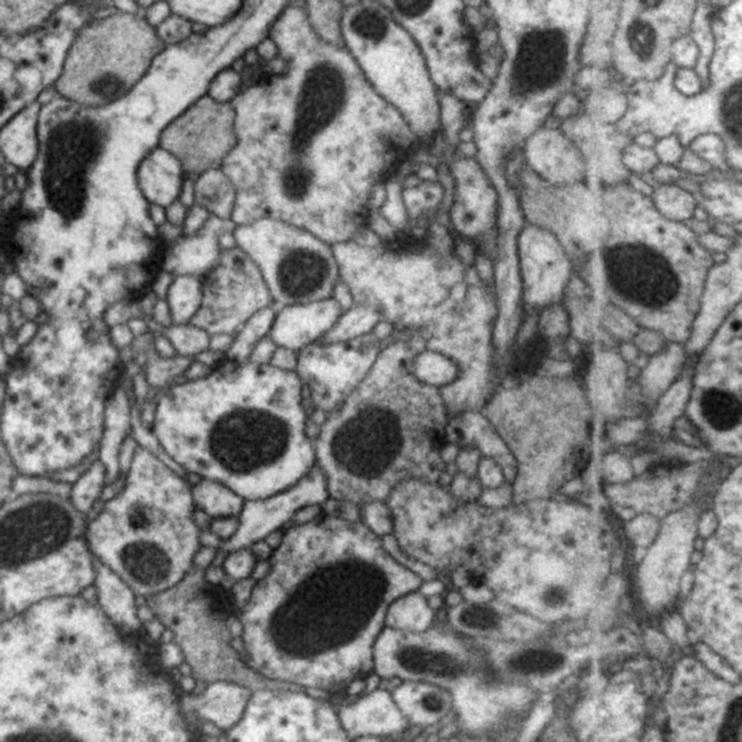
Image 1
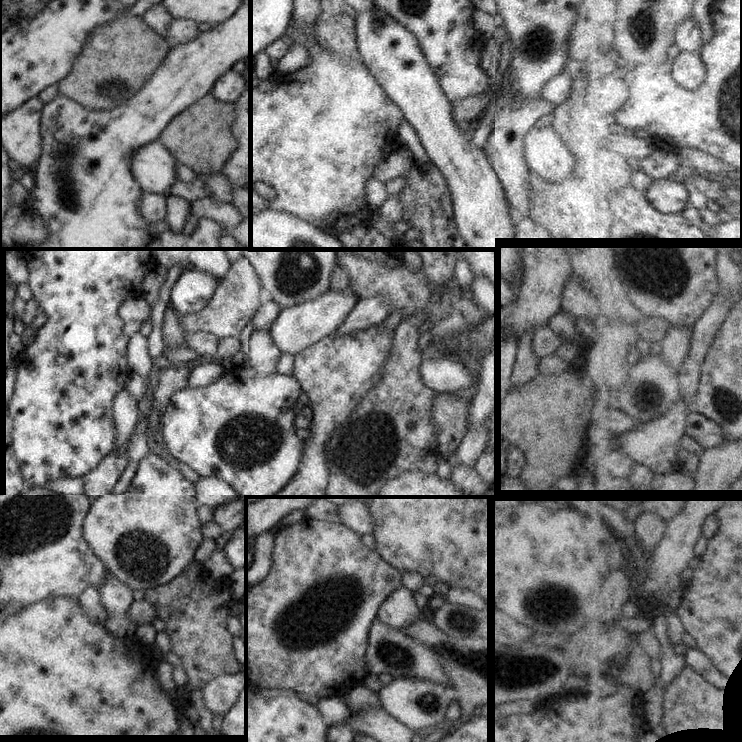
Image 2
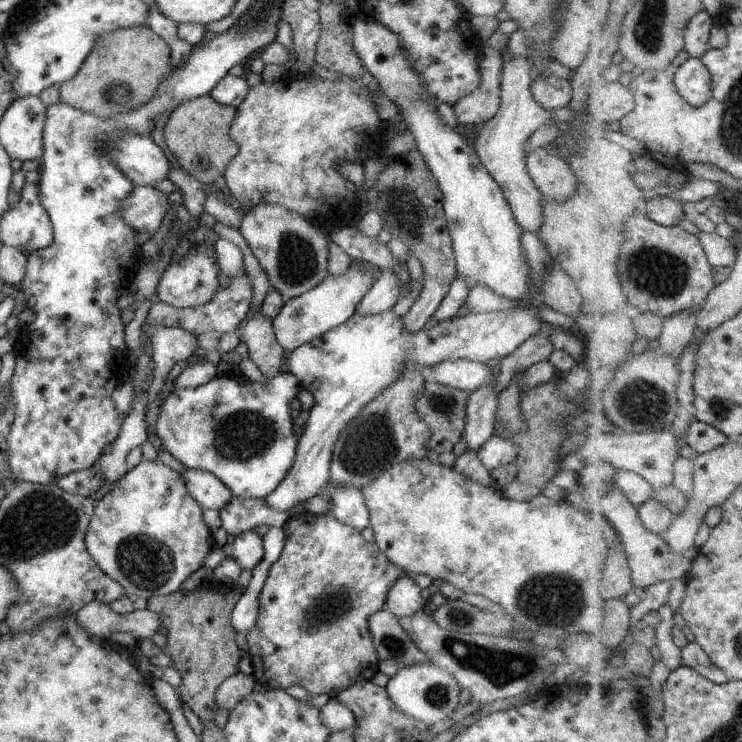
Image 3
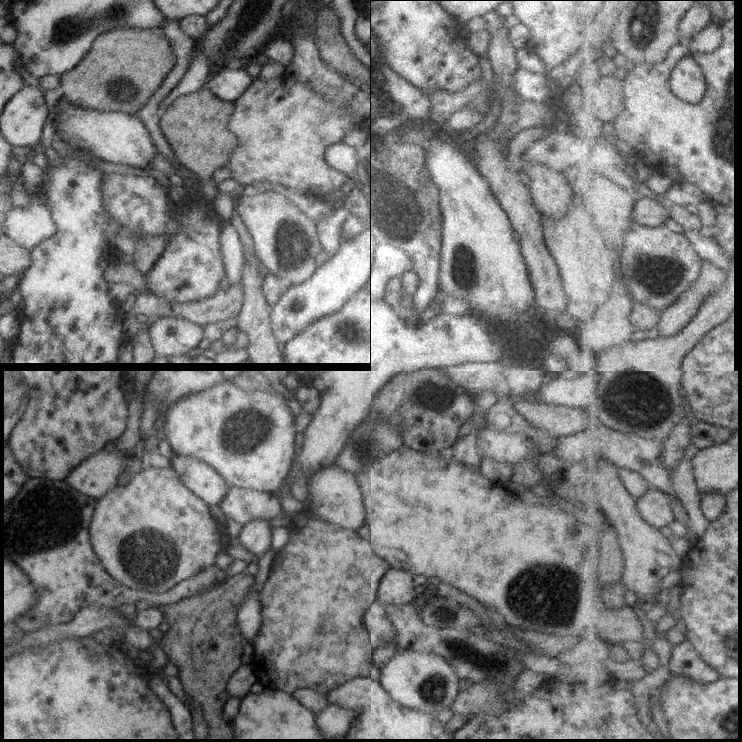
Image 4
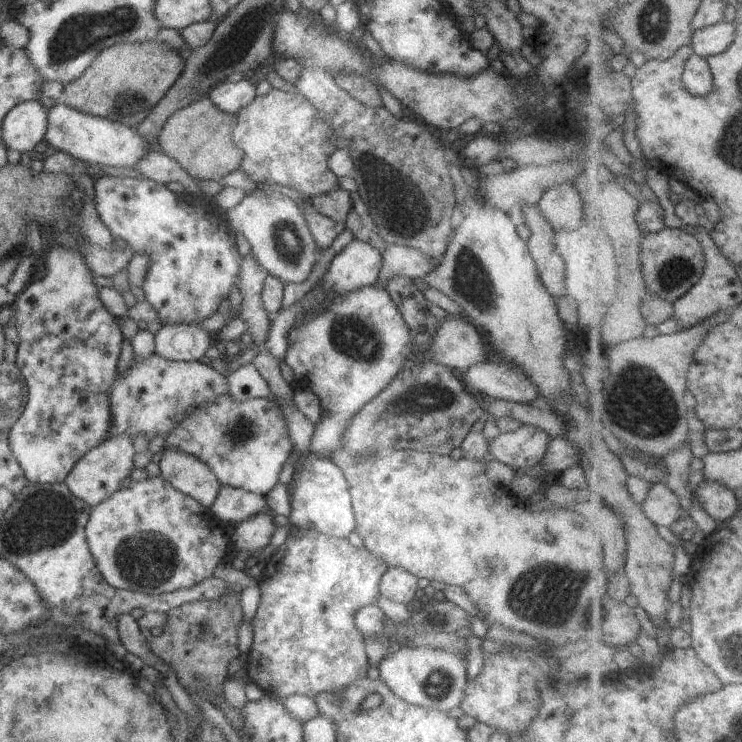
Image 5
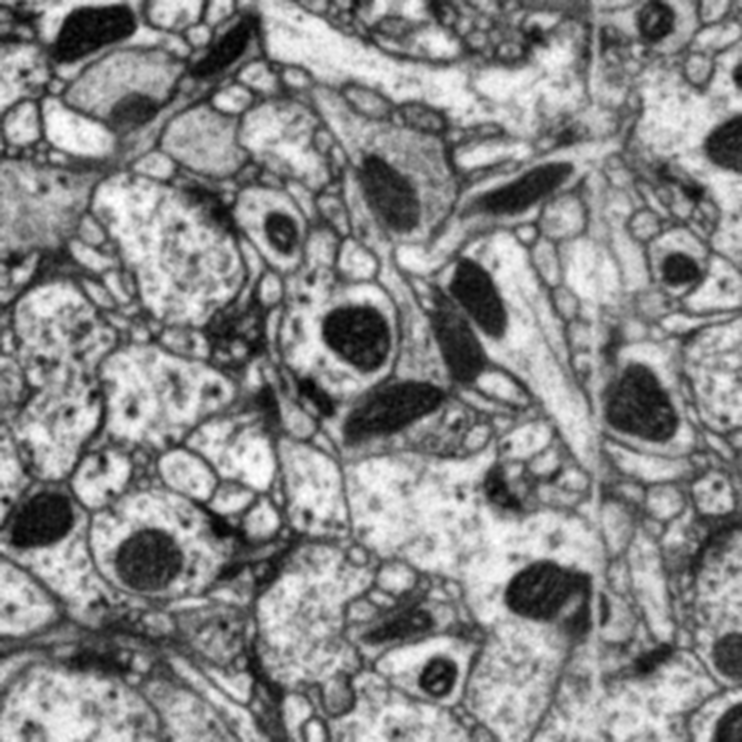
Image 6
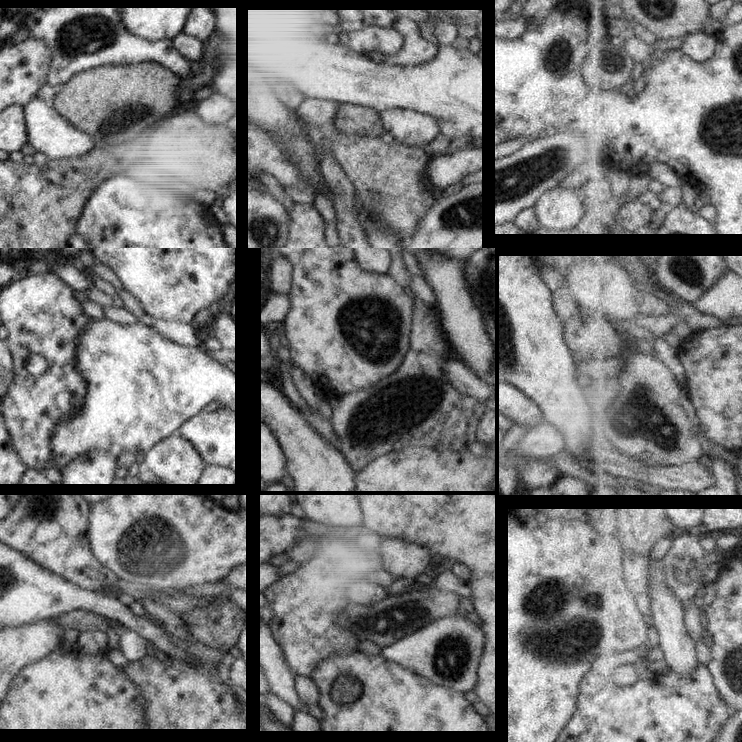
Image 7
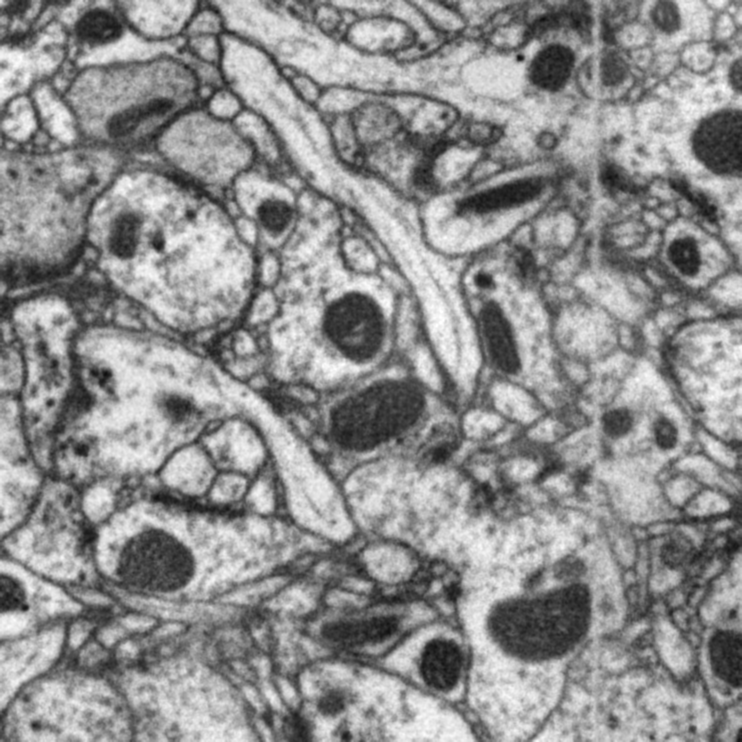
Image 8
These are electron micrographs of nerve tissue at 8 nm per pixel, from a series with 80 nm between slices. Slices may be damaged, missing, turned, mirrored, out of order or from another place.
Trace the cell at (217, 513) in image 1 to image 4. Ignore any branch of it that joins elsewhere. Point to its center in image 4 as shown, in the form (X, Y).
(205, 483)

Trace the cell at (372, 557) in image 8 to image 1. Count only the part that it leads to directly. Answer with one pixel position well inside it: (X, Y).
(411, 613)

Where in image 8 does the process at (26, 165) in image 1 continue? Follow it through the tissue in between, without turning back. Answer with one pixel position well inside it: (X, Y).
(19, 123)

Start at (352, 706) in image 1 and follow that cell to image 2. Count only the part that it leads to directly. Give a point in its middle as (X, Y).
(373, 722)

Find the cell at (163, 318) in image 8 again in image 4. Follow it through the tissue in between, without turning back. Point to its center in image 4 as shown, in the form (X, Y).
(189, 270)

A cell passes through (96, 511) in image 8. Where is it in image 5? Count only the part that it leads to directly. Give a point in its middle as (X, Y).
(99, 473)

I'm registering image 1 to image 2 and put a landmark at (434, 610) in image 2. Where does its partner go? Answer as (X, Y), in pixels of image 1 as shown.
(442, 606)

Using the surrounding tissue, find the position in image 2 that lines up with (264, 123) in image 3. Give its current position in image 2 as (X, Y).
(269, 122)

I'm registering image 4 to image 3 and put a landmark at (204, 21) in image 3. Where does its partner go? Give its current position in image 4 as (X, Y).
(202, 12)

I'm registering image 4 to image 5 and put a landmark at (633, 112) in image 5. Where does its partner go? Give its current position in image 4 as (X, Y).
(625, 112)

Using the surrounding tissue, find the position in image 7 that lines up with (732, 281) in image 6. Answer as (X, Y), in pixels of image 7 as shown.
(736, 289)

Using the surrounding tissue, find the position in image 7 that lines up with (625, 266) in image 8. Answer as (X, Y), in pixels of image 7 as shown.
(629, 274)

